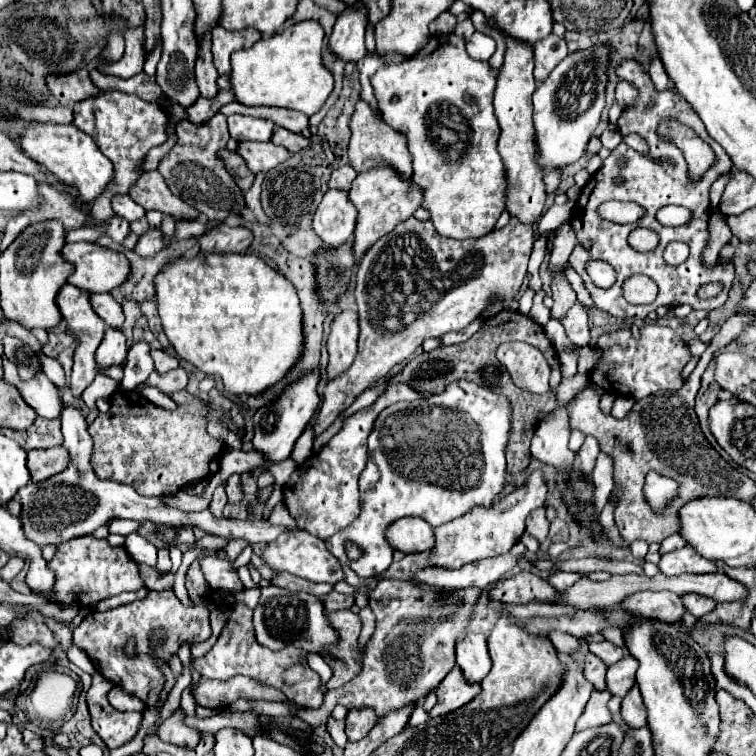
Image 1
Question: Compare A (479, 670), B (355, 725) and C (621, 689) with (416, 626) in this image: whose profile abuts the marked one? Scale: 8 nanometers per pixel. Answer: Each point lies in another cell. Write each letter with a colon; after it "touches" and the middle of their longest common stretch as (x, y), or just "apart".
A: touches (455, 647)
B: touches (366, 707)
C: apart

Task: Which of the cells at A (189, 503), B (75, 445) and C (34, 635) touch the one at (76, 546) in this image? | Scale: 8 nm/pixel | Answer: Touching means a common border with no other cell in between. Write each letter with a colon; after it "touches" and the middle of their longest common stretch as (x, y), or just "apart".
A: apart
B: touches (73, 537)
C: apart

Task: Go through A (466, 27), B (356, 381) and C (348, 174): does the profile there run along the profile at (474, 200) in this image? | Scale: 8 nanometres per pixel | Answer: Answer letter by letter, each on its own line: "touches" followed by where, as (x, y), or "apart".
A: touches (459, 37)
B: touches (457, 238)
C: apart

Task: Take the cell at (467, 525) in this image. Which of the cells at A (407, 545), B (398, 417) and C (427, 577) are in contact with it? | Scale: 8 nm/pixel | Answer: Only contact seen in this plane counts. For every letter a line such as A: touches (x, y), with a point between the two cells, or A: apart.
A: touches (435, 539)
B: touches (466, 513)
C: touches (474, 561)

